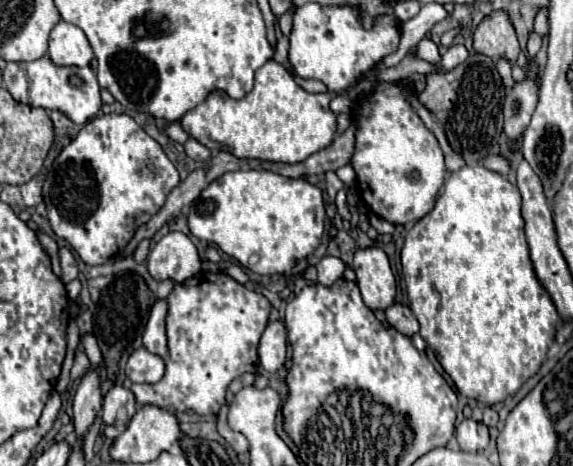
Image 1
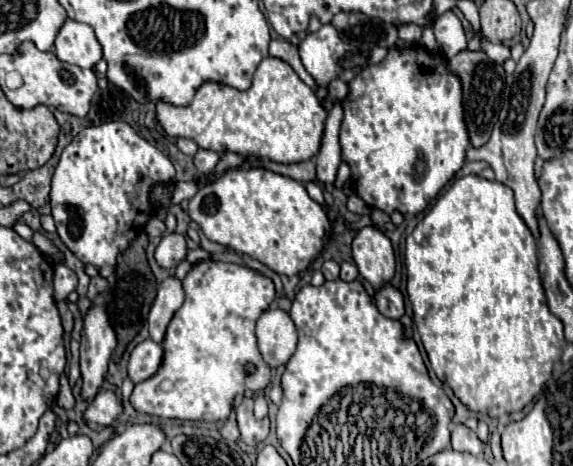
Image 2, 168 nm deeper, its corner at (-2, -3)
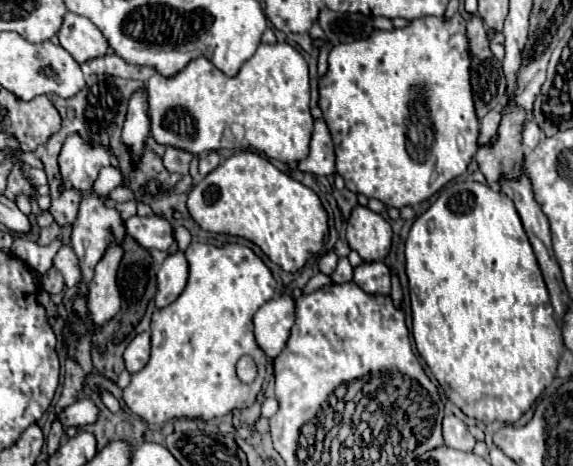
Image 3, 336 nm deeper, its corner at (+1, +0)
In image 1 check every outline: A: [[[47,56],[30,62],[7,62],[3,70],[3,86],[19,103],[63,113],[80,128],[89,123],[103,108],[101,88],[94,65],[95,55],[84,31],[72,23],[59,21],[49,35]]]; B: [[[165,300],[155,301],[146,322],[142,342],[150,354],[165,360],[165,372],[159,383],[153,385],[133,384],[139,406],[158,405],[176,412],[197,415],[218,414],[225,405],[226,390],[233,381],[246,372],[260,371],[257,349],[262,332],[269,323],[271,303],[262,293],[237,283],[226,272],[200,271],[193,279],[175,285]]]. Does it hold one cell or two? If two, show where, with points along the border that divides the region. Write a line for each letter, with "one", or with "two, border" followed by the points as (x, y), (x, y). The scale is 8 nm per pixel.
A: two, border (48, 55), (49, 59), (58, 66), (91, 66)
B: two, border (165, 299), (167, 310), (164, 326), (168, 351), (166, 360)

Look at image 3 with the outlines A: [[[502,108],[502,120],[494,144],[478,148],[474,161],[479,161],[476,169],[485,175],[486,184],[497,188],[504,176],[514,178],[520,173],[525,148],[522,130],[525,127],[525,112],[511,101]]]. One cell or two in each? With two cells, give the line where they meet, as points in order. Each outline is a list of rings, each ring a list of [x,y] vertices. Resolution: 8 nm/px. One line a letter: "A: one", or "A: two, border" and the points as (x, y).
A: one

